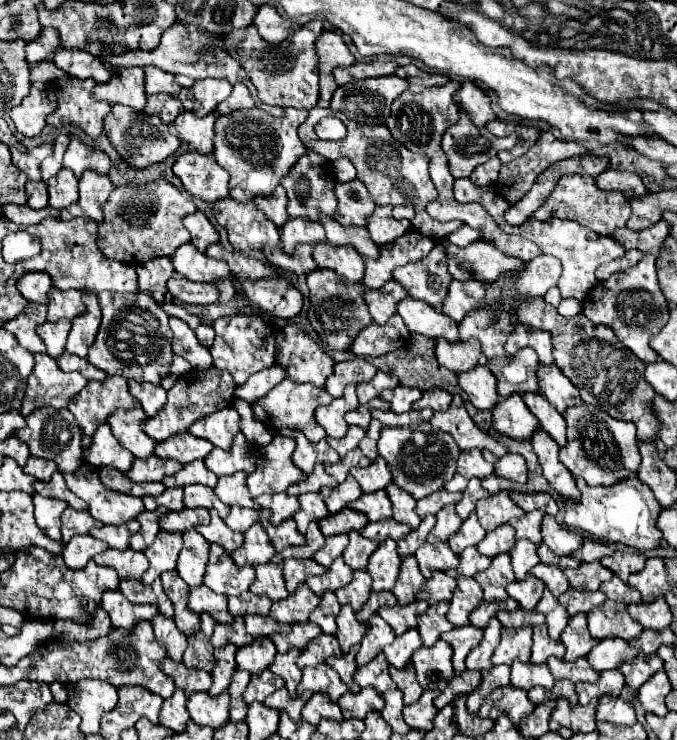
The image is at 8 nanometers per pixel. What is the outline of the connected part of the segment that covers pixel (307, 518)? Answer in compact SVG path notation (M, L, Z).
M311 492L303 494L303 496L299 496L299 504L301 504L301 508L293 520L297 522L297 528L301 534L307 534L307 528L311 522L319 522L319 520L327 518L327 514L329 514L327 506L323 504L321 494L311 494Z

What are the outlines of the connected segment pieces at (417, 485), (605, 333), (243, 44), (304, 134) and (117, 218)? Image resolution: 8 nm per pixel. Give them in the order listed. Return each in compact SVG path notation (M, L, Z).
M419 424L419 428L383 428L377 442L379 456L387 460L391 468L393 482L407 490L415 500L441 490L455 474L455 464L459 458L459 446L445 432L433 430L429 424Z
M543 298L523 304L517 318L527 326L551 332L555 364L577 386L585 404L593 404L617 420L631 420L643 442L655 442L659 438L659 420L653 414L655 390L643 380L645 364L617 340L611 328L591 324L581 312L573 318L565 318L557 308L545 304Z
M311 20L279 46L261 40L255 26L231 30L229 34L215 38L213 42L221 50L225 50L231 58L239 60L239 64L243 64L245 72L249 74L251 82L259 92L261 102L271 106L293 106L311 110L319 98L319 88L317 88L319 74L317 74L317 56L313 44L321 36L321 32L323 32L323 22Z
M315 106L311 112L309 112L309 118L307 122L301 124L299 128L299 138L301 142L321 154L323 158L335 162L339 158L349 158L353 162L353 166L357 168L357 178L363 180L367 184L367 190L373 198L375 204L391 204L391 206L397 206L397 204L411 204L415 208L415 224L413 224L413 230L421 232L423 236L427 238L445 238L447 234L451 234L453 230L449 230L449 222L433 222L431 216L427 216L425 212L425 206L429 202L433 202L437 198L437 192L435 192L435 186L431 184L431 178L429 178L429 160L427 156L421 156L421 154L415 154L411 150L407 150L403 144L399 144L387 130L387 126L367 126L367 124L355 124L353 120L343 120L345 126L347 126L347 136L339 142L323 142L323 140L317 140L315 142L315 132L313 132L313 122L319 122L321 118L325 116L325 110L321 110L319 106Z
M165 180L119 186L111 192L107 206L103 206L105 220L99 224L97 246L107 258L123 264L143 264L159 256L171 256L179 244L189 242L189 232L183 228L181 220L195 210L189 196Z

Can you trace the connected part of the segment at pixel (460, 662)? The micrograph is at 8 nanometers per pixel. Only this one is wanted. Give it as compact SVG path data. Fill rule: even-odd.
M463 626L463 628L453 628L451 632L447 632L443 636L445 642L451 644L453 648L453 668L457 674L465 672L465 658L471 652L471 648L475 648L475 644L479 644L479 640L483 640L483 632L475 626Z

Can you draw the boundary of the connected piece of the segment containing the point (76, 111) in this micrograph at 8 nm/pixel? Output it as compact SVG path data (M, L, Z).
M71 76L57 80L55 88L59 88L59 108L47 118L49 126L77 126L87 136L99 138L103 134L103 118L111 112L111 104L91 98L95 86L93 80Z

